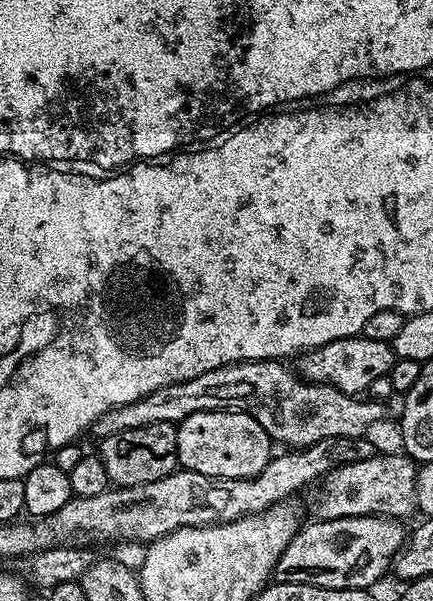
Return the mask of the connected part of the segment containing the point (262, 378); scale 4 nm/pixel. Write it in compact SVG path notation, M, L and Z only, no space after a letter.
M239 361L237 365L223 365L214 371L206 371L206 375L194 375L194 379L186 379L182 383L170 383L166 387L158 387L158 391L150 391L142 399L117 409L106 411L92 426L91 436L103 439L110 435L118 435L118 431L130 431L130 427L150 427L150 423L170 423L179 425L182 419L194 415L198 411L218 411L228 409L232 413L245 413L258 423L272 436L273 442L284 447L303 447L313 445L322 439L331 437L363 438L371 425L376 425L384 417L385 406L371 399L361 399L359 396L343 393L333 385L319 385L306 381L299 372L287 369L287 364L280 361Z

